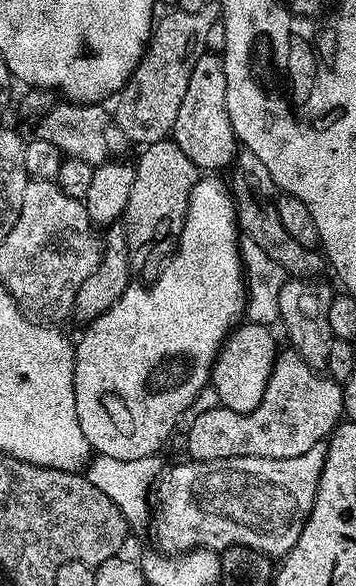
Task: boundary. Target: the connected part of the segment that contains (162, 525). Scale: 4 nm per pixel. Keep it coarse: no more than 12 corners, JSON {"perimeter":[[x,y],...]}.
{"perimeter":[[326,444],[163,471],[158,540],[281,558]]}

